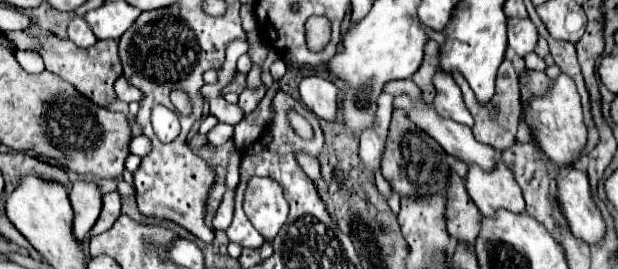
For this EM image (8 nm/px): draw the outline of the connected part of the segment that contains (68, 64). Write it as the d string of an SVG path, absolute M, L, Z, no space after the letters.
M45 36L37 40L43 44L39 54L43 56L45 68L49 72L55 72L67 82L71 82L77 90L81 90L81 94L85 94L99 106L109 106L117 98L113 92L113 84L121 76L121 62L117 58L117 40L97 40L93 48L79 48L71 40L61 40L57 36Z

